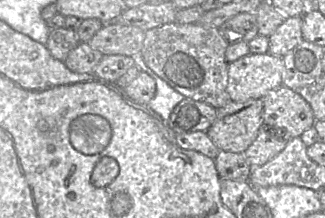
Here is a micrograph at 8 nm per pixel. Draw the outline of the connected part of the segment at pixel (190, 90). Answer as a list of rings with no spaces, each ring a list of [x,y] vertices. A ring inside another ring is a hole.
[[[173,22],[145,31],[140,54],[146,65],[176,91],[185,97],[208,103],[217,109],[232,101],[227,92],[229,63],[225,52],[228,45],[229,42],[216,27],[200,23]]]

